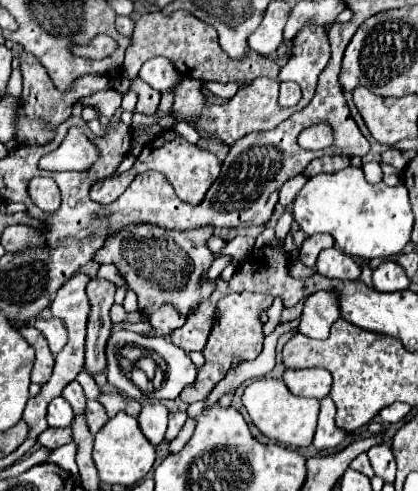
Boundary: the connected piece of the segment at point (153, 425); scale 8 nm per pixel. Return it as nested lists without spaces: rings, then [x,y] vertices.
[[[157,401],[143,405],[141,415],[137,417],[137,421],[139,421],[139,427],[141,427],[143,435],[149,439],[151,445],[159,445],[165,439],[167,413],[169,411]]]

